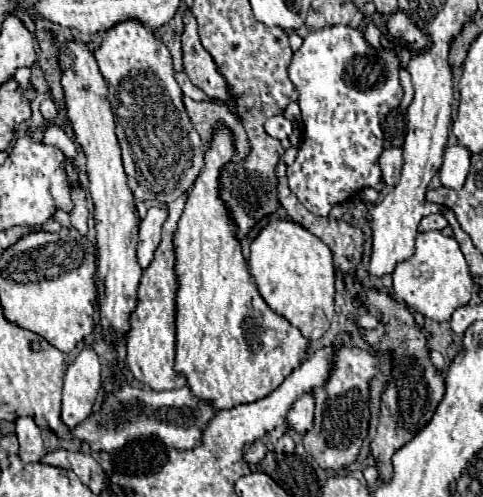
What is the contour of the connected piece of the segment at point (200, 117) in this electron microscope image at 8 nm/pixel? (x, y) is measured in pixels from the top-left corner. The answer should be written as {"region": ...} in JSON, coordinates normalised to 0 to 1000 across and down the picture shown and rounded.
{"region":[[[379,191],[379,211],[429,300],[437,292],[445,252],[462,247],[482,272],[487,320],[495,324],[495,320],[503,320],[503,312],[511,312],[511,272],[503,264],[503,252],[495,247],[495,239],[487,239],[487,227],[474,219],[470,203],[400,203]]]}

